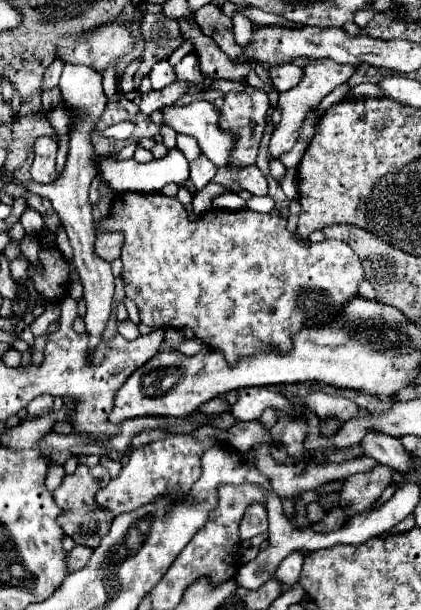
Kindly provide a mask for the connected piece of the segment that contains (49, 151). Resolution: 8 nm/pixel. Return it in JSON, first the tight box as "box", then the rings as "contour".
{"box":[30,136,57,184],"contour":[[[39,136],[35,140],[35,156],[30,169],[31,178],[35,182],[47,184],[57,178],[55,154],[57,154],[57,142],[53,138]]]}

